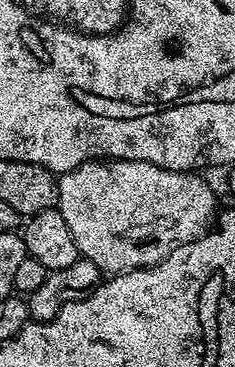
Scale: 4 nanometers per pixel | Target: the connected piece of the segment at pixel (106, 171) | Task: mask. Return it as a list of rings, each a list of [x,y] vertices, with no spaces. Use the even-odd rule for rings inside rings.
[[[96,160],[86,162],[69,172],[58,175],[59,179],[59,205],[58,210],[61,216],[65,216],[65,224],[69,224],[69,232],[73,232],[73,240],[77,244],[80,255],[84,259],[88,258],[99,270],[108,270],[108,275],[123,274],[126,270],[140,270],[146,266],[152,266],[175,251],[178,246],[184,246],[190,242],[196,242],[212,229],[217,218],[215,210],[215,194],[211,191],[211,186],[205,179],[199,178],[198,173],[184,172],[181,170],[166,170],[163,166],[154,166],[152,162],[124,162],[122,160]]]

